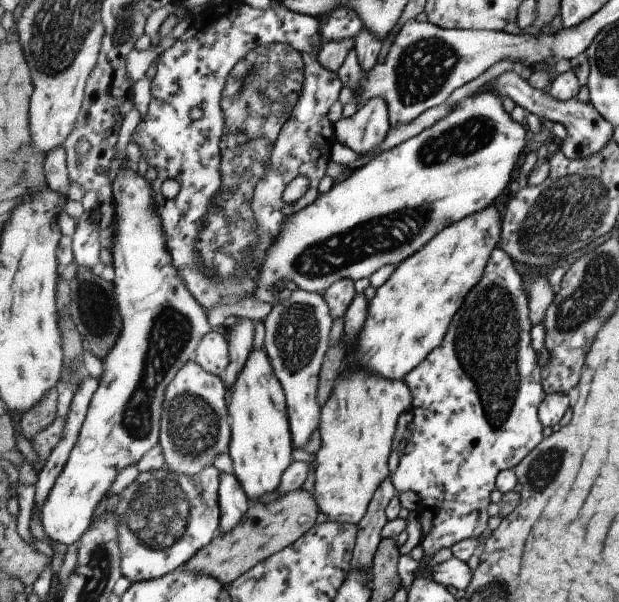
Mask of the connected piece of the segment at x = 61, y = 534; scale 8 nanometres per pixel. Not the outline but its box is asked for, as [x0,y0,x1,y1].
[41,166,212,544]

